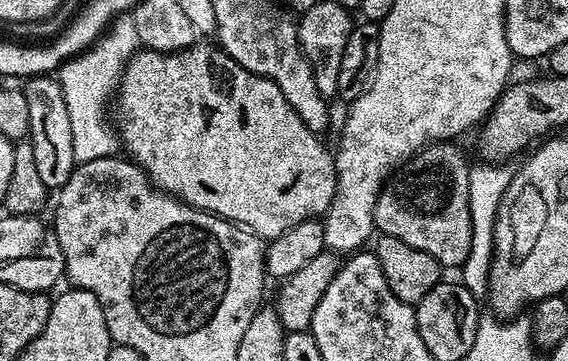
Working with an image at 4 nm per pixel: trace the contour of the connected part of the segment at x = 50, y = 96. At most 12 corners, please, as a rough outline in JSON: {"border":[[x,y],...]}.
{"border":[[53,76],[30,77],[27,140],[45,186],[75,165],[71,120]]}

